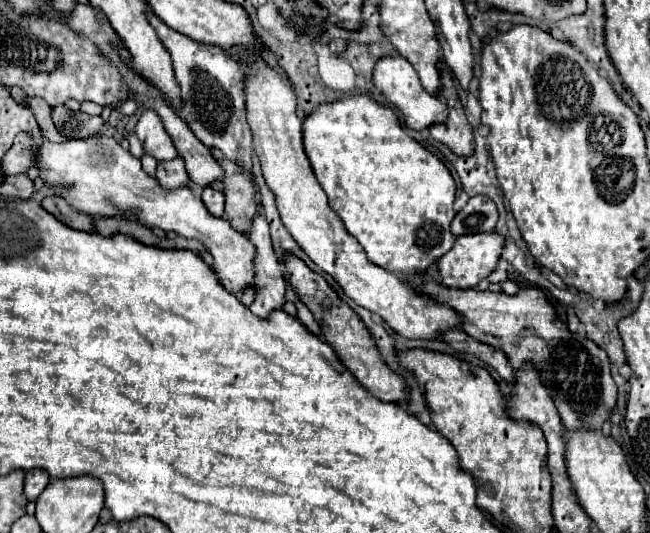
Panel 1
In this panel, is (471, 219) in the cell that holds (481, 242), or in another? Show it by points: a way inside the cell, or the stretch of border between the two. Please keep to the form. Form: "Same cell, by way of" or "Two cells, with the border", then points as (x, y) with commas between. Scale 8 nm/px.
Two cells, with the border (457, 238), (462, 235), (495, 232)

